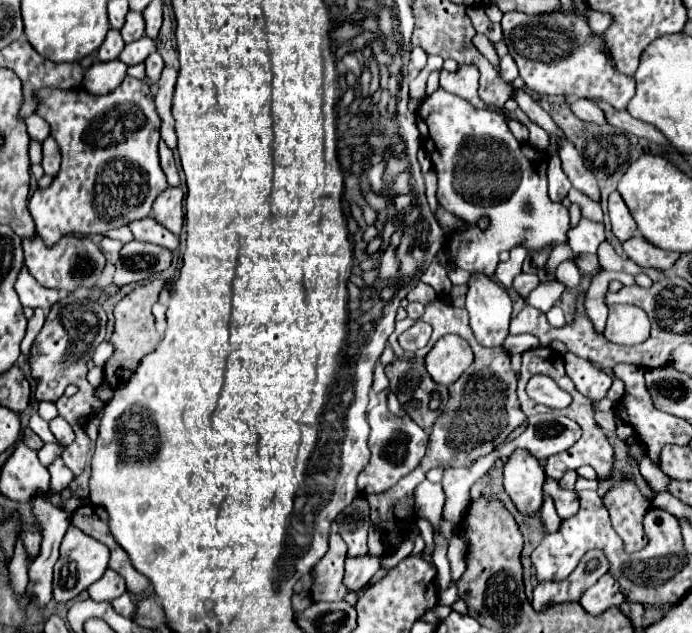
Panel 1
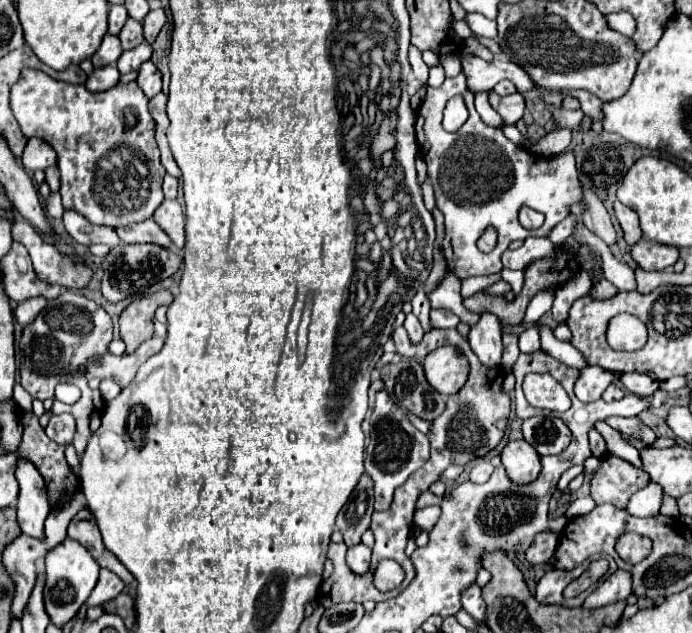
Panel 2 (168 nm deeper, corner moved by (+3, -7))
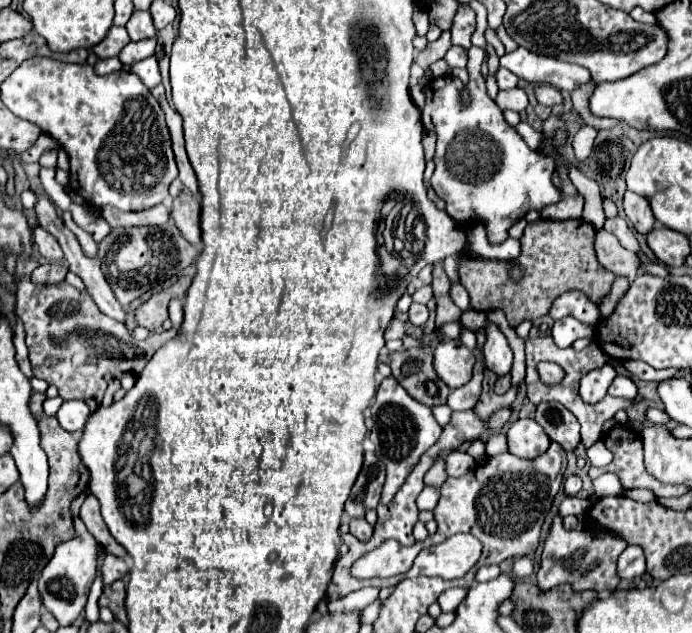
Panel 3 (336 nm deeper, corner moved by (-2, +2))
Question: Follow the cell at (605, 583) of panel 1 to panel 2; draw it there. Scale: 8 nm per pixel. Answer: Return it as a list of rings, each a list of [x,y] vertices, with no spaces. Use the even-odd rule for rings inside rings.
[[[618,569],[612,573],[608,579],[604,579],[594,593],[590,593],[584,601],[582,607],[602,607],[620,599],[626,599],[632,593],[632,583],[630,583],[630,573]]]

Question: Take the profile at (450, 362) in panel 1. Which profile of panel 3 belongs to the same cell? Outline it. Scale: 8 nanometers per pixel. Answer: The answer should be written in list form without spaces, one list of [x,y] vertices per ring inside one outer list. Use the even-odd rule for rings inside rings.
[[[443,340],[435,346],[435,372],[451,390],[471,380],[473,366],[475,356],[461,340]]]

